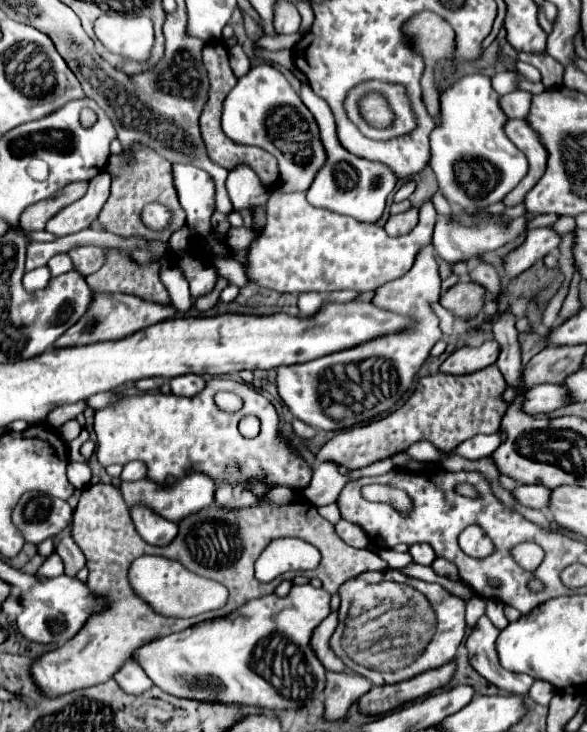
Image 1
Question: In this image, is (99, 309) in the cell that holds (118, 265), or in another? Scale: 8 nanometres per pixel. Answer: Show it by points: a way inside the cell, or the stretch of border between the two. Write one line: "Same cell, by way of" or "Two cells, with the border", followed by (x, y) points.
Two cells, with the border (92, 291), (106, 294), (126, 293), (158, 304), (169, 304), (170, 302)

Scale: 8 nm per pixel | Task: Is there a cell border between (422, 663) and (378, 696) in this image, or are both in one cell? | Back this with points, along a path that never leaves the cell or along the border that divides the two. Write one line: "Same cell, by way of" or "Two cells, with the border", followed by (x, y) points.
Two cells, with the border (375, 685), (383, 686), (400, 683), (401, 681), (412, 679), (425, 671), (438, 669), (447, 663), (454, 662)

